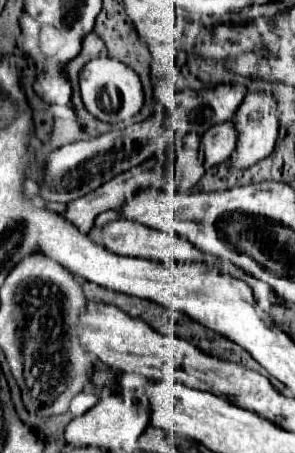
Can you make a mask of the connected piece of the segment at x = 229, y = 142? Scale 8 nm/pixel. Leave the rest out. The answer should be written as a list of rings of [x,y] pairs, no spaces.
[[[223,122],[219,126],[213,126],[211,130],[207,130],[201,138],[201,164],[203,168],[213,168],[217,164],[221,164],[229,152],[233,152],[235,148],[235,130],[233,124]]]

